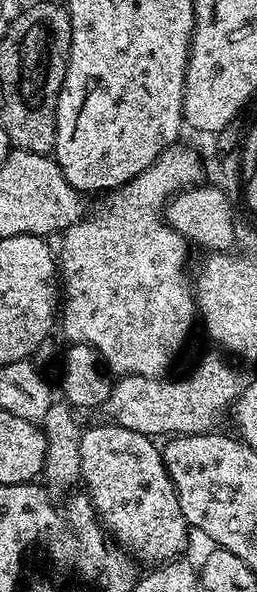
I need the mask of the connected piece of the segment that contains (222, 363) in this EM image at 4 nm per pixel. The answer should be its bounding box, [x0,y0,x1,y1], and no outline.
[101,353,241,439]

